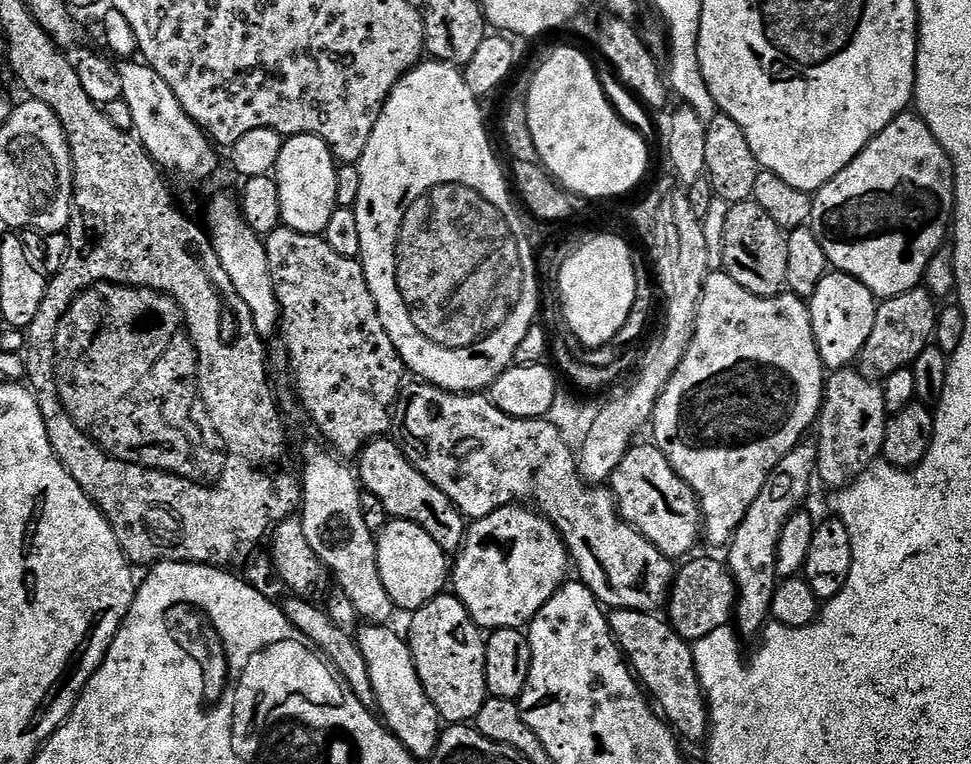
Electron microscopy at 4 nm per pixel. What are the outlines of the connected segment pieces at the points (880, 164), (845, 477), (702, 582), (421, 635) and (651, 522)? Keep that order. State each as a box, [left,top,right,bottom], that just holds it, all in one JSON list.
[[810,114,954,298],[814,370,884,490],[666,560,735,642],[406,593,486,725],[610,445,700,540]]

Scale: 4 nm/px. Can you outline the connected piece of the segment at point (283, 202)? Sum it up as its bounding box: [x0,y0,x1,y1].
[274,136,338,236]

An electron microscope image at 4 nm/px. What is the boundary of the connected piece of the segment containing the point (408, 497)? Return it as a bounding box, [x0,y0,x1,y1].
[359,438,466,550]

